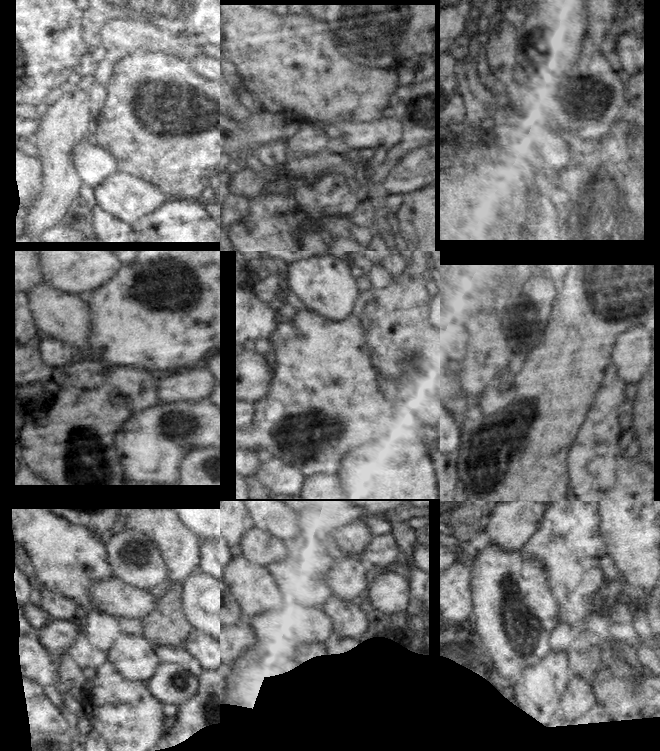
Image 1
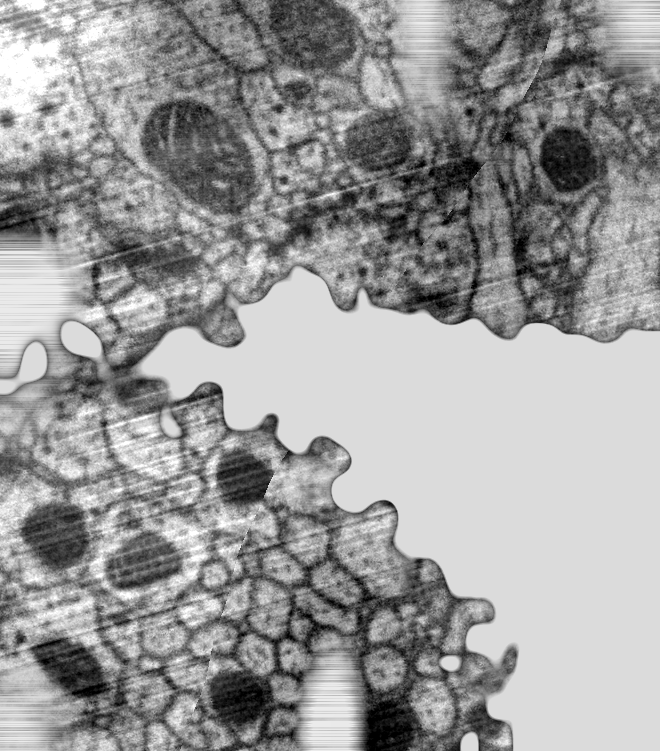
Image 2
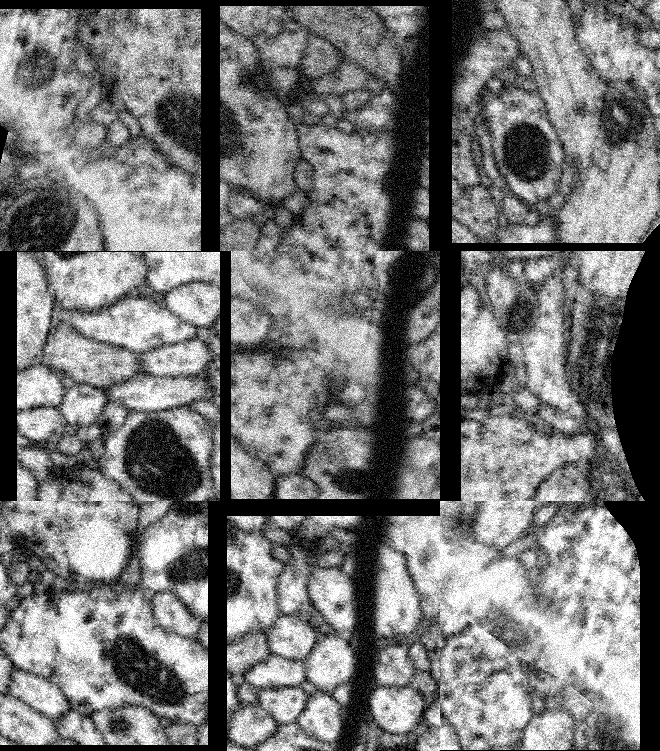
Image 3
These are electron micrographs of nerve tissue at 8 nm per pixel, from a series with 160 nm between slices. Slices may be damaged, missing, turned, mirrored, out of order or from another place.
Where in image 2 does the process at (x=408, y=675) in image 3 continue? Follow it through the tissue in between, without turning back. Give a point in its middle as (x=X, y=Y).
(x=384, y=626)

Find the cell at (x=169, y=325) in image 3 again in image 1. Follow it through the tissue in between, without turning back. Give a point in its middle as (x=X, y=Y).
(x=74, y=259)

